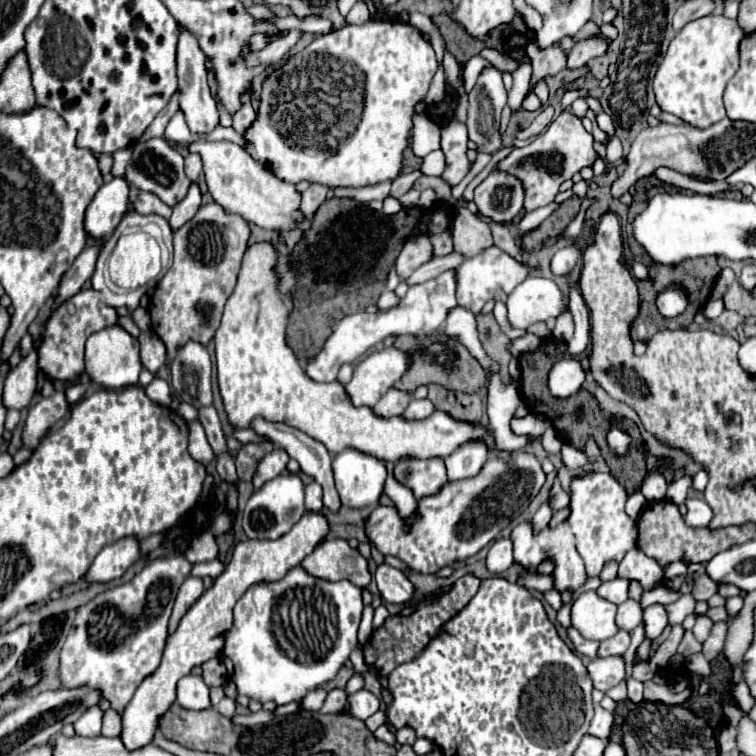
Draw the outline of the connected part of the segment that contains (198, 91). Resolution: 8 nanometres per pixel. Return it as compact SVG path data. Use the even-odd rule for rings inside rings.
M181 30L179 46L177 46L177 78L179 78L179 110L185 116L185 122L191 134L209 134L219 124L217 102L211 96L207 70L205 70L205 54L197 46L197 38L189 34L189 30Z

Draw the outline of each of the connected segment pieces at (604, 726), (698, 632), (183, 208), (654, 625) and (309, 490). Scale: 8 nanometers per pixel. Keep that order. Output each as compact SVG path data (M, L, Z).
M597 704L595 706L595 716L593 716L591 726L589 726L589 734L607 742L609 740L609 734L611 734L611 726L613 726L613 714L607 712L607 710L603 710Z
M699 616L697 622L695 622L695 626L693 626L695 638L697 638L699 642L705 642L707 636L709 636L709 632L711 632L711 626L713 626L713 622L711 622L707 616Z
M193 184L191 190L189 190L189 194L187 194L187 198L181 200L177 206L173 206L173 214L169 218L171 228L179 230L185 222L189 222L195 216L195 212L199 210L199 206L201 206L201 192L199 192L197 184Z
M653 604L649 608L645 608L645 616L643 616L643 624L645 624L645 638L655 640L663 628L667 626L667 612L661 604Z
M311 482L309 486L305 486L305 508L307 510L321 510L323 502L321 502L321 486L317 486L317 482Z

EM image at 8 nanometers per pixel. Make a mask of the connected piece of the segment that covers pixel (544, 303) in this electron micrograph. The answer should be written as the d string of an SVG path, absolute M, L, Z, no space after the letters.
M529 276L507 298L509 322L515 328L527 328L535 322L561 316L569 308L569 298L553 280Z

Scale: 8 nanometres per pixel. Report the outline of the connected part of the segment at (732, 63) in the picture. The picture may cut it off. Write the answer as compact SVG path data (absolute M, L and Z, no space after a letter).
M703 16L685 24L671 40L663 62L653 78L657 104L663 112L675 114L693 128L709 128L727 116L723 106L723 92L727 82L739 70L739 42L747 32L739 26L737 18Z

